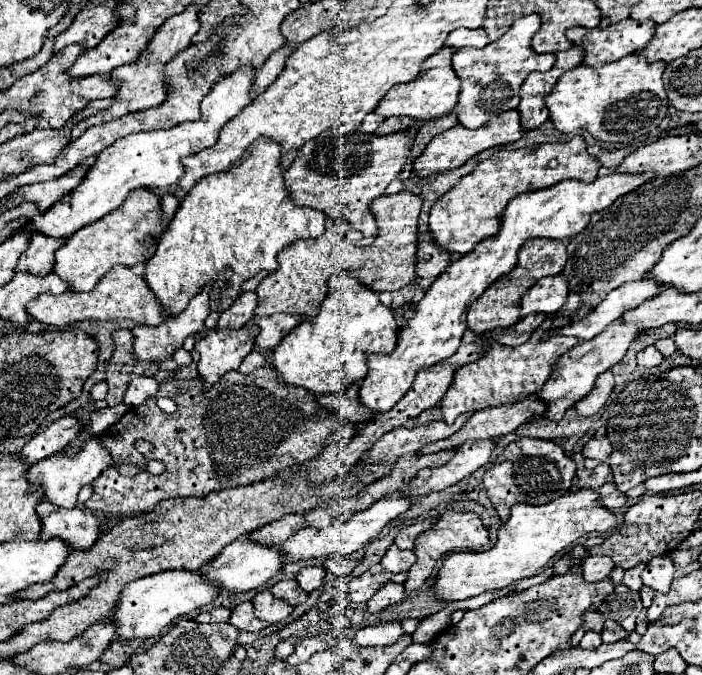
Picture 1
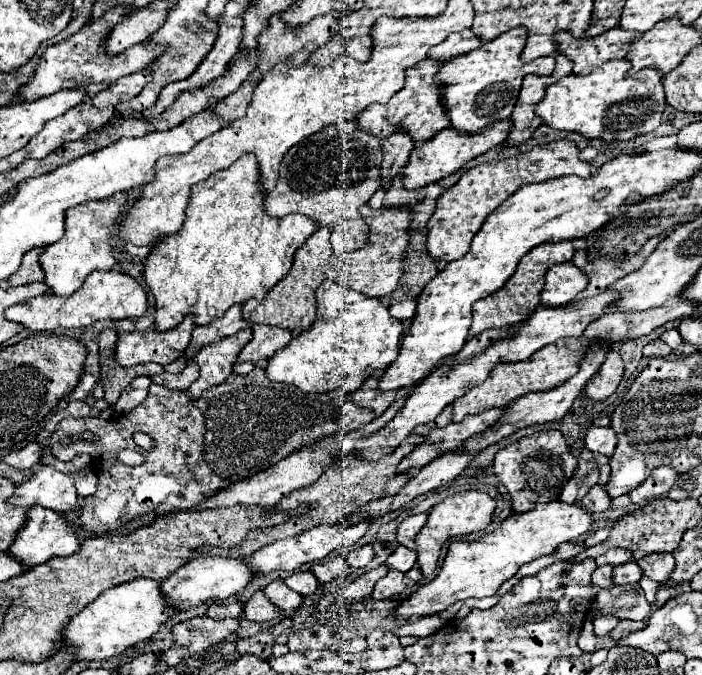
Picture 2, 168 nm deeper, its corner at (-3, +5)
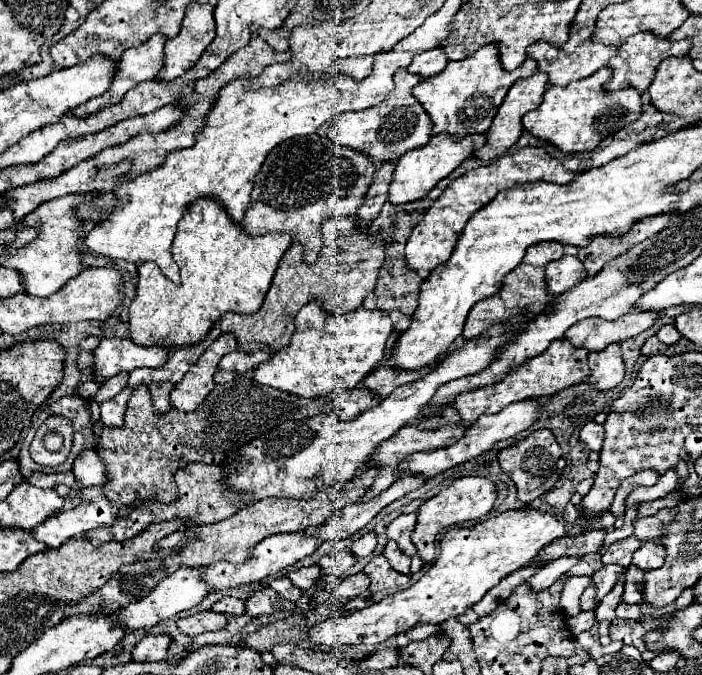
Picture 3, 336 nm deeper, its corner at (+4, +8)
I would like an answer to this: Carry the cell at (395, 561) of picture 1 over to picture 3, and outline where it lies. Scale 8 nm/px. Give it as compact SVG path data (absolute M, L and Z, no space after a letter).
M393 540L387 542L387 546L385 546L385 550L383 550L383 556L389 560L389 564L391 564L393 570L397 570L397 572L401 572L401 574L409 574L411 558L409 558L407 554L403 554Z

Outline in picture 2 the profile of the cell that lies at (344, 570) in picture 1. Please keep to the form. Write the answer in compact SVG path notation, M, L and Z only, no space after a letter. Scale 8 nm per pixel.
M370 543L364 545L364 547L360 547L360 549L354 549L354 551L348 553L348 563L350 563L350 567L354 567L354 569L366 567L372 559L374 559L374 549L372 549Z

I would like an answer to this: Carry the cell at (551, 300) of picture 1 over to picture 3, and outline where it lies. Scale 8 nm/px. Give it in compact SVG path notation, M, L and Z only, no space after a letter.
M561 256L559 260L553 260L545 268L545 274L547 290L551 296L559 296L587 278L587 272L577 256Z

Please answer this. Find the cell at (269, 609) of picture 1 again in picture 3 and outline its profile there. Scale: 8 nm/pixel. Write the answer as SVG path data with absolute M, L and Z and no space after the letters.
M285 576L271 580L269 586L271 586L281 598L285 598L285 600L289 600L289 602L297 602L297 600L301 598L301 594L303 594L303 592L301 592L297 586L293 586L291 580L285 578Z

